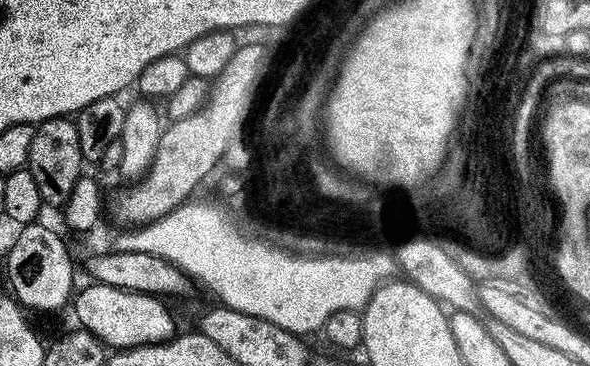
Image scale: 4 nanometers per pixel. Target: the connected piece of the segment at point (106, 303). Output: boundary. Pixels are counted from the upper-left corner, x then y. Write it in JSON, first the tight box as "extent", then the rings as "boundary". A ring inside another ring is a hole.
{"extent":[73,281,175,348],"boundary":[[[94,281],[88,284],[73,299],[75,315],[79,318],[78,326],[90,335],[96,335],[108,348],[148,347],[150,343],[166,343],[168,339],[175,338],[175,319],[171,316],[170,309],[163,304],[166,302],[162,298],[142,295],[136,291],[122,291],[113,285]]]}

